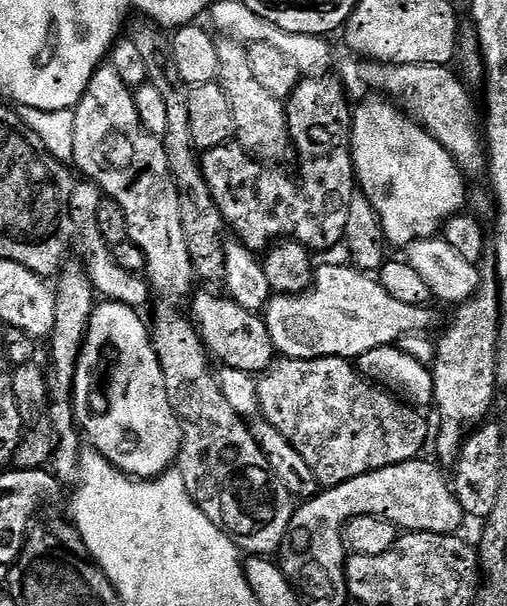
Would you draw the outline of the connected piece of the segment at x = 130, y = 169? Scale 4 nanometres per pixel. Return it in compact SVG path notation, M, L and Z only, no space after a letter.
M101 66L96 69L95 74L90 78L90 82L86 86L86 90L84 91L84 96L79 102L77 102L74 111L72 112L72 117L74 118L74 148L72 150L72 160L74 161L74 168L77 173L85 181L91 182L96 185L97 188L100 189L101 193L107 199L113 200L114 203L120 207L122 210L122 214L126 218L126 226L128 227L128 240L131 243L134 243L138 246L138 250L142 252L144 255L144 272L146 273L146 279L148 282L148 286L151 292L151 295L154 297L154 304L156 300L156 321L151 321L150 324L150 339L152 341L152 348L156 352L156 357L158 358L158 362L162 366L162 378L166 382L166 394L168 395L168 401L170 402L170 406L174 410L174 414L176 415L176 420L180 423L180 455L178 457L178 471L182 474L182 482L186 482L186 490L190 494L190 498L194 500L199 508L206 514L206 518L210 518L210 522L214 522L215 524L221 524L223 531L227 532L230 539L236 543L237 548L240 549L241 553L247 554L248 556L259 556L261 558L272 558L279 553L280 547L282 546L282 542L286 538L286 530L290 526L290 518L292 517L294 511L294 498L292 495L287 492L283 488L278 481L276 481L272 477L272 471L268 468L268 463L266 462L266 458L264 457L264 452L258 446L256 439L252 437L252 431L249 428L249 425L245 423L245 421L239 416L239 414L234 410L234 406L230 406L230 402L226 402L226 398L222 394L220 390L220 385L216 383L216 378L213 372L213 369L208 369L208 364L210 365L210 357L208 355L208 349L204 347L204 344L200 340L200 336L196 333L196 325L192 323L191 319L186 315L185 309L184 312L180 307L187 305L189 303L190 297L193 295L194 287L192 288L192 280L194 281L194 273L192 271L192 263L190 262L190 250L186 250L186 237L182 234L182 221L180 215L178 215L178 190L174 190L174 182L170 178L170 166L166 166L166 150L164 149L164 141L159 136L152 136L150 133L145 131L143 127L140 125L140 119L138 118L138 112L136 107L134 106L134 92L133 89L128 88L124 82L120 78L118 78L117 72L112 69L111 66Z

